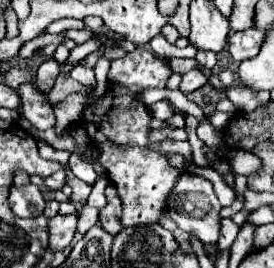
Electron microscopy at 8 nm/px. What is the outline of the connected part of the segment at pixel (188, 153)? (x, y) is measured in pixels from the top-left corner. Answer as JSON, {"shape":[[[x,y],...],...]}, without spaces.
{"shape":[[[137,48],[129,52],[125,58],[113,60],[109,68],[109,82],[111,88],[95,100],[95,86],[85,86],[75,82],[69,74],[59,74],[55,80],[55,86],[47,92],[49,104],[57,106],[61,100],[65,100],[69,94],[85,92],[85,106],[79,116],[79,122],[69,124],[69,128],[63,128],[61,134],[55,132],[55,128],[49,128],[45,132],[37,132],[39,138],[43,138],[47,144],[51,144],[55,150],[69,150],[73,152],[77,148],[75,138],[71,136],[71,126],[83,128],[87,132],[87,142],[83,150],[83,158],[91,164],[101,164],[107,170],[107,176],[119,190],[119,198],[123,202],[123,214],[121,222],[123,226],[147,226],[159,222],[163,208],[167,204],[167,196],[179,176],[183,174],[181,168],[171,166],[169,158],[173,154],[179,154],[185,158],[185,162],[191,162],[193,150],[189,142],[175,142],[175,140],[163,140],[163,142],[151,142],[149,132],[153,116],[149,114],[147,106],[137,100],[137,94],[141,94],[147,88],[165,88],[167,80],[171,76],[171,68],[165,60],[157,58],[153,52],[145,48]]]}

